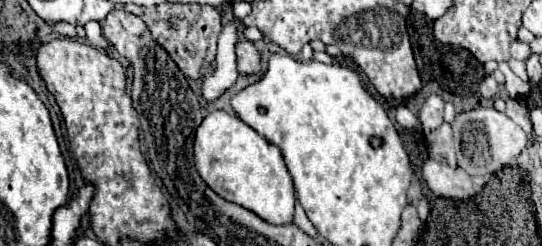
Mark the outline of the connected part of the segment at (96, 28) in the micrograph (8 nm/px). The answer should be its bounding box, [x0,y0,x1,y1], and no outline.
[85,22,109,50]

